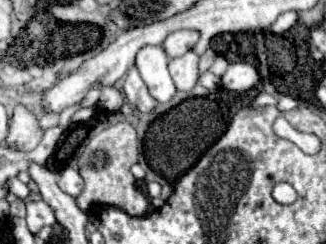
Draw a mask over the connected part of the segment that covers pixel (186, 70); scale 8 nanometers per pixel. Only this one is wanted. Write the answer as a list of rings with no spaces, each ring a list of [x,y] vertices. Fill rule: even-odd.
[[[188,51],[182,57],[170,59],[168,71],[178,91],[190,91],[198,81],[198,55],[194,51]]]

